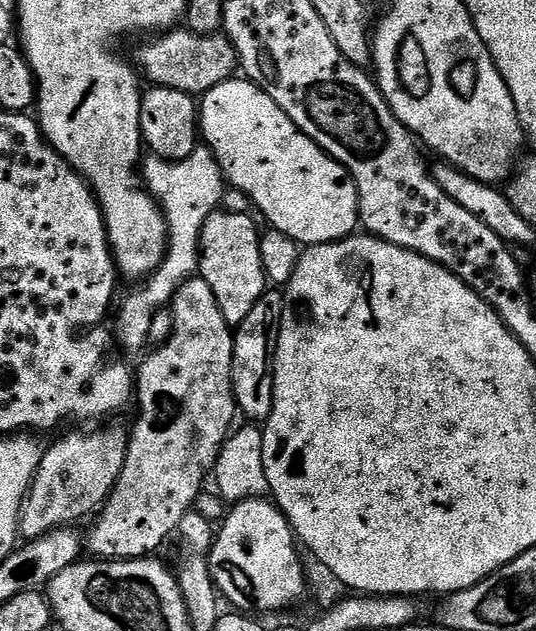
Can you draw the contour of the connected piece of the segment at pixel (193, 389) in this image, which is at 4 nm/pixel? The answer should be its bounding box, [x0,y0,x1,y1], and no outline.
[84,277,239,561]

